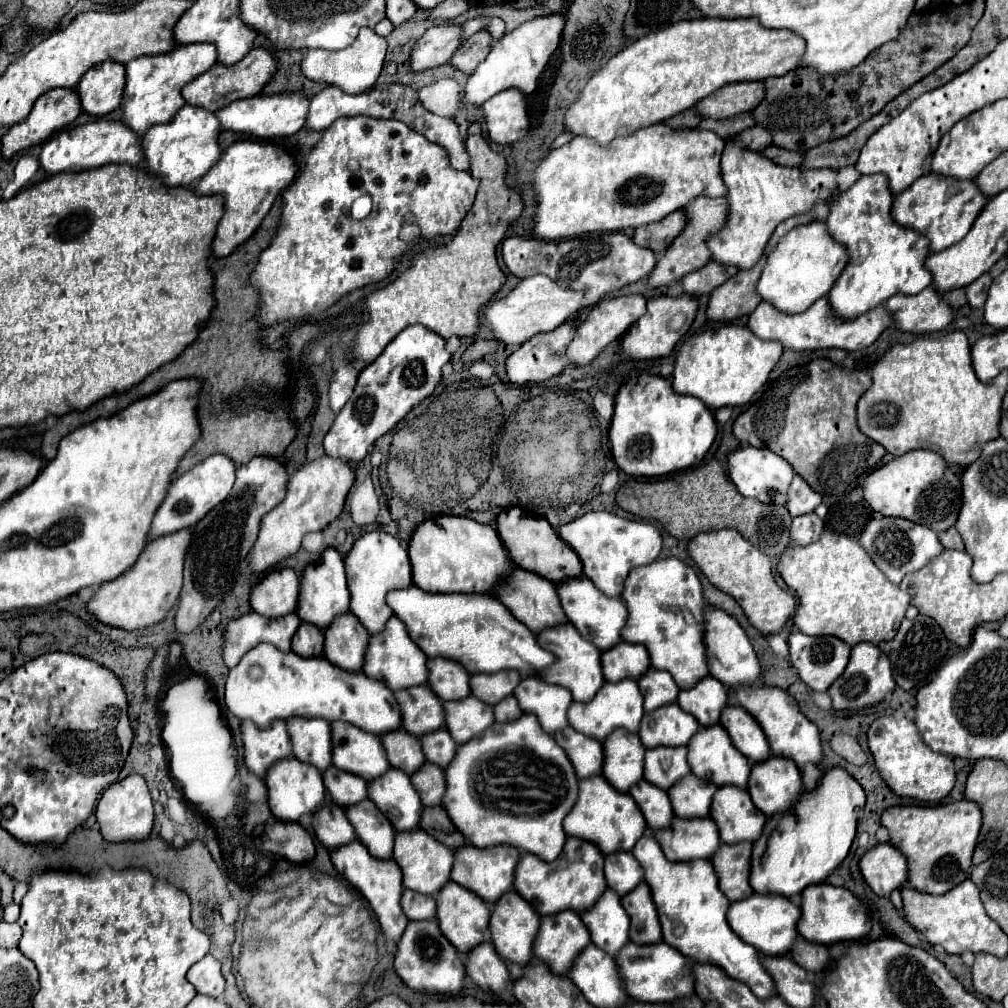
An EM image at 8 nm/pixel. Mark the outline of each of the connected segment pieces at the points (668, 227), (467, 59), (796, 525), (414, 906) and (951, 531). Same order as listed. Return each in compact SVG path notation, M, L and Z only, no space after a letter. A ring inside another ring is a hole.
M684 210L668 214L662 222L654 222L654 224L636 228L634 242L638 246L650 248L656 254L660 254L668 248L668 242L672 242L672 238L676 238L676 234L680 234L680 226L684 226Z
M480 30L478 34L470 36L468 40L462 42L458 52L452 56L450 64L462 72L472 72L476 66L488 56L488 50L492 48L494 38L490 36L488 30Z
M814 514L796 516L790 527L790 544L812 544L820 538L824 522Z
M404 888L400 906L408 920L432 920L436 916L436 902L424 894L416 894L414 890Z
M948 528L948 530L940 532L940 534L938 534L938 538L940 538L940 542L942 542L942 546L944 546L944 548L964 550L964 542L962 542L962 538L960 538L960 534L958 534L958 530L956 530L956 528Z

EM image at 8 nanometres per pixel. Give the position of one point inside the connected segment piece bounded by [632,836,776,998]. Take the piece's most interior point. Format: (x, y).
(692, 910)

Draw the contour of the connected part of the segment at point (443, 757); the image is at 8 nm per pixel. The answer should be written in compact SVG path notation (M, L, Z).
M446 728L436 730L436 734L424 734L424 738L420 738L420 744L424 746L426 760L440 768L446 768L456 754L456 742L452 742L452 736Z

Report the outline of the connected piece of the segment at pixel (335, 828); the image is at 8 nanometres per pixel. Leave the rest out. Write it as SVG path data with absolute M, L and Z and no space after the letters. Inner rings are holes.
M330 800L324 802L324 806L320 806L320 814L316 814L312 826L316 838L330 850L348 844L356 838L354 828L346 818L346 812L340 810L340 806L332 806Z

